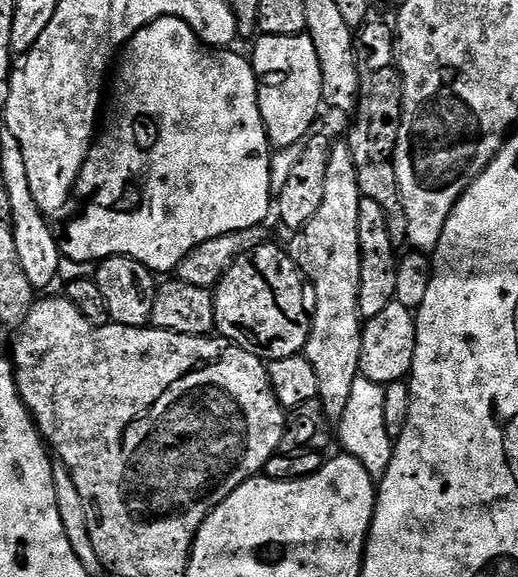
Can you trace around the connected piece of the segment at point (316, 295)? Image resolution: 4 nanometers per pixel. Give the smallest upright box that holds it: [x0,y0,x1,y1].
[287,141,363,424]

